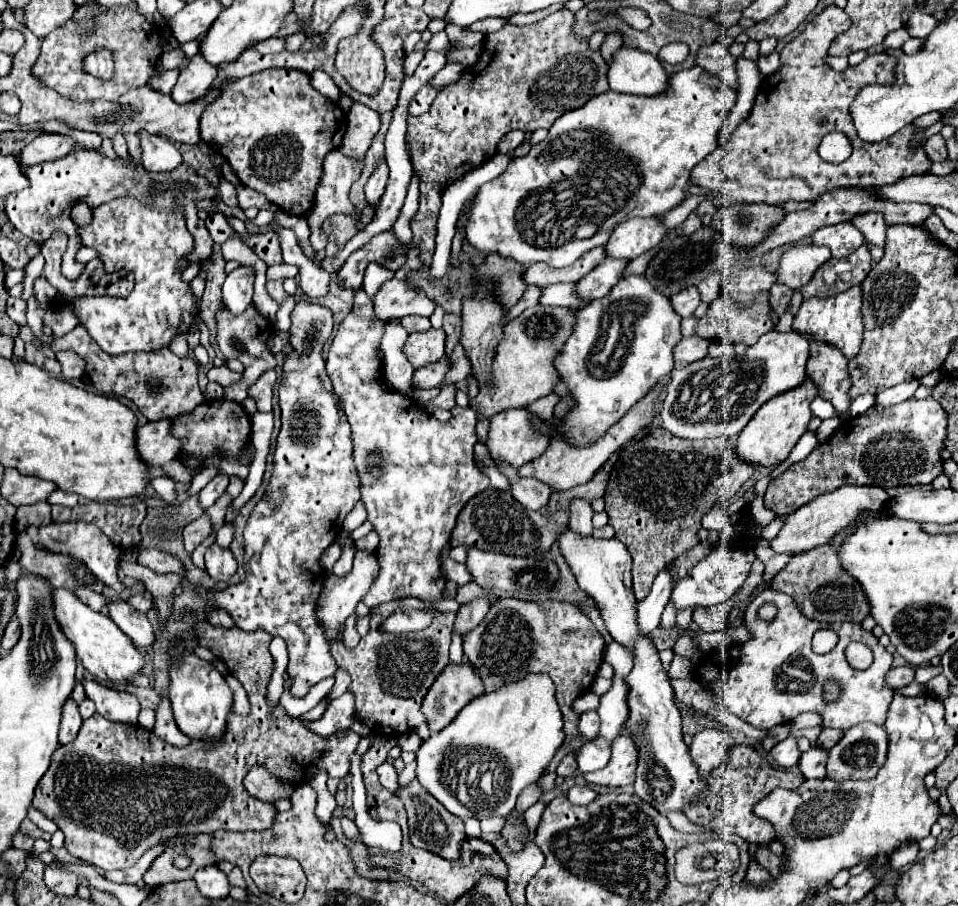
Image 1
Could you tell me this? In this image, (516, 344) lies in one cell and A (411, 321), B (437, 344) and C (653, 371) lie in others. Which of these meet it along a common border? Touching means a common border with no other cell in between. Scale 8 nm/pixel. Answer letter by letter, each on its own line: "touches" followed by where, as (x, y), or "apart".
A: apart
B: apart
C: touches (562, 347)

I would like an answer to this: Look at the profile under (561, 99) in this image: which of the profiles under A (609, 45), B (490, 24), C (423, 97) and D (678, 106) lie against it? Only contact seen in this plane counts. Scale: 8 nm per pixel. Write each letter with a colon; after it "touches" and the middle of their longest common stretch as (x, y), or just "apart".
A: touches (603, 57)
B: touches (497, 30)
C: touches (429, 108)
D: touches (578, 107)

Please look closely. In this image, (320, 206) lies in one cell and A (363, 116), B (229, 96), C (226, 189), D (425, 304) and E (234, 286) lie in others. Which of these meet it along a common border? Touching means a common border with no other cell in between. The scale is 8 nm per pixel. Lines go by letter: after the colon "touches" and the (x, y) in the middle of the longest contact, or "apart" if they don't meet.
A: touches (349, 156)
B: touches (321, 176)
C: apart
D: apart
E: apart

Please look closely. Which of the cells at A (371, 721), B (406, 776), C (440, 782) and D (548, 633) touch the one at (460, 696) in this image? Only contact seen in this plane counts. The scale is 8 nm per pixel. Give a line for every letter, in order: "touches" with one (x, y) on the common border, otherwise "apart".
A: touches (428, 691)
B: apart
C: touches (457, 714)
D: touches (477, 673)

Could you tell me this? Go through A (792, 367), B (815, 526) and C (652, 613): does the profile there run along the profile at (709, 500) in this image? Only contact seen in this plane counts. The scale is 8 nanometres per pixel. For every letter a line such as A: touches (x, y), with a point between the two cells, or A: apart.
A: touches (691, 438)
B: apart
C: touches (653, 584)

